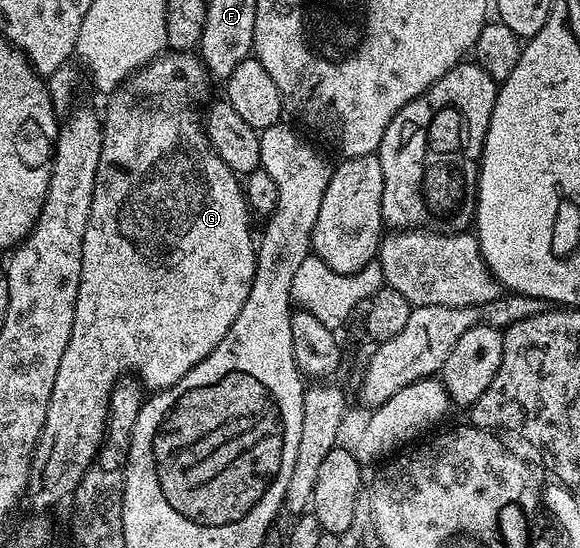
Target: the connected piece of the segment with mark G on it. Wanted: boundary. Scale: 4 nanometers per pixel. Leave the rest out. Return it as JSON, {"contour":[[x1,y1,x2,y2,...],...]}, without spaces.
{"contour":[[167,51,153,60,145,68,138,69,117,92,109,97,110,105,104,112,102,126,102,149,100,162,96,170,96,186,92,194,92,210,88,214,88,226,84,230,84,246,82,247,82,269,80,270,80,286,76,294,72,334,68,338,68,346,64,350,64,358,60,358,60,370,56,370,56,378,52,386,52,398,48,402,48,414,44,418,44,426,38,441,42,444,54,444,50,448,50,456,42,456,42,460,32,460,32,471,28,485,28,500,38,508,46,508,49,504,58,504,62,499,73,497,76,486,84,478,88,466,98,456,102,448,102,440,106,436,106,419,110,413,110,395,114,384,121,376,136,374,143,385,150,390,170,388,188,370,192,370,212,350,218,349,225,334,240,319,244,306,250,298,252,282,256,279,256,240,250,237,250,220,252,213,246,207,246,194,239,177,231,170,224,158,216,154,212,142,206,136,206,129,200,119,200,112,194,109,194,92,202,92,206,88,208,73,206,65,194,52]]}

